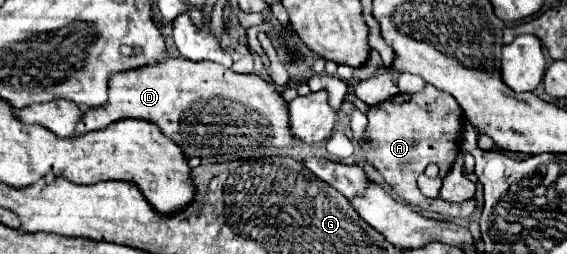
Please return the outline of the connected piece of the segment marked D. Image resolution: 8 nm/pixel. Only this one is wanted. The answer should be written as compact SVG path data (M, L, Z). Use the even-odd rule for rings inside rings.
M166 58L136 70L110 76L108 102L84 112L78 134L104 130L122 118L138 118L156 124L174 140L186 156L212 162L244 158L244 150L288 148L298 144L288 128L288 102L274 84L256 74L236 74L216 62Z

